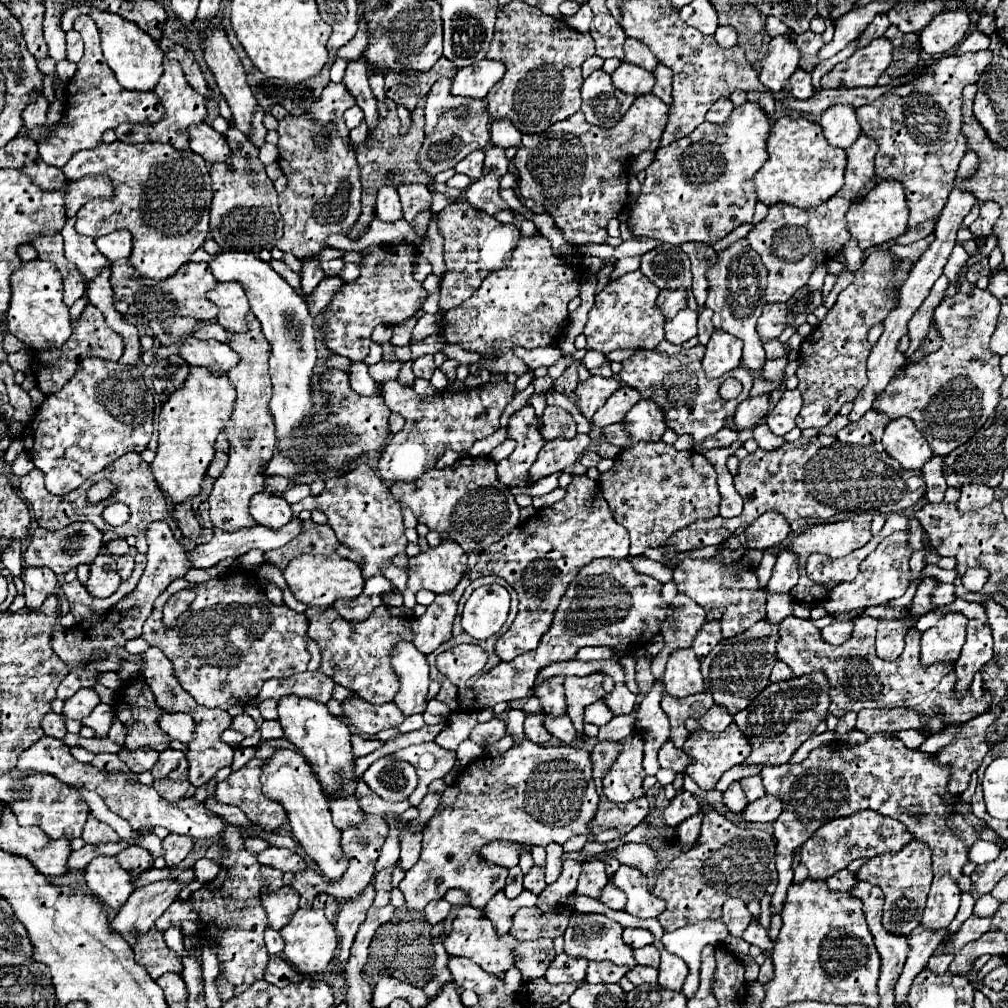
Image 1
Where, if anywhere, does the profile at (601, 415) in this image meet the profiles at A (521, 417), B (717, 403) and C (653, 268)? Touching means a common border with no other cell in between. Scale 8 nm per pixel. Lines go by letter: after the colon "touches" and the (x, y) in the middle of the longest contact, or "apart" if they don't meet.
A: apart
B: touches (635, 388)
C: apart

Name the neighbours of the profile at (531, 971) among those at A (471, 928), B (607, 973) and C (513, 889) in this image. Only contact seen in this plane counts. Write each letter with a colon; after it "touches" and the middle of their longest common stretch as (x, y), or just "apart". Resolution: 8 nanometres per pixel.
A: touches (515, 953)
B: apart
C: apart

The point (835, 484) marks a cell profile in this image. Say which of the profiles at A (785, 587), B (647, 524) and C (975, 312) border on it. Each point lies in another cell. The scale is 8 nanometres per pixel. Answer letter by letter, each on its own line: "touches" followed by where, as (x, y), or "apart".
A: apart
B: touches (687, 526)
C: touches (882, 412)

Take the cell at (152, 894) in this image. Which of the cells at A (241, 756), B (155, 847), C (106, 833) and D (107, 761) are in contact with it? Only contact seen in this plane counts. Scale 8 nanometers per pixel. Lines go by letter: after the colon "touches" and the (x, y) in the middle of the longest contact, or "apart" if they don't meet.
A: apart
B: apart
C: apart
D: apart

